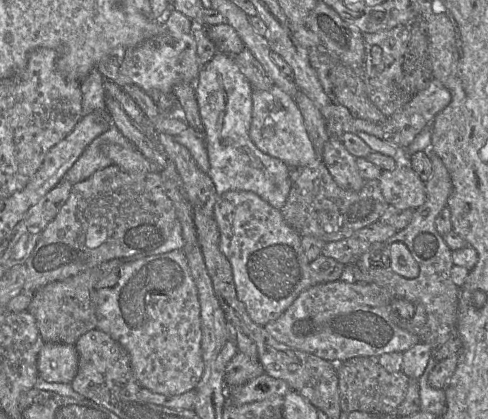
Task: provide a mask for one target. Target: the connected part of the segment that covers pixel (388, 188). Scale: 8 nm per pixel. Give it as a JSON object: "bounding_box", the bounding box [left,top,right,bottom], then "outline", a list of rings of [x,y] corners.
{"bounding_box":[378,164,426,209],"outline":[[[407,164],[393,171],[382,170],[378,178],[383,197],[399,209],[417,209],[426,200],[425,182]]]}

